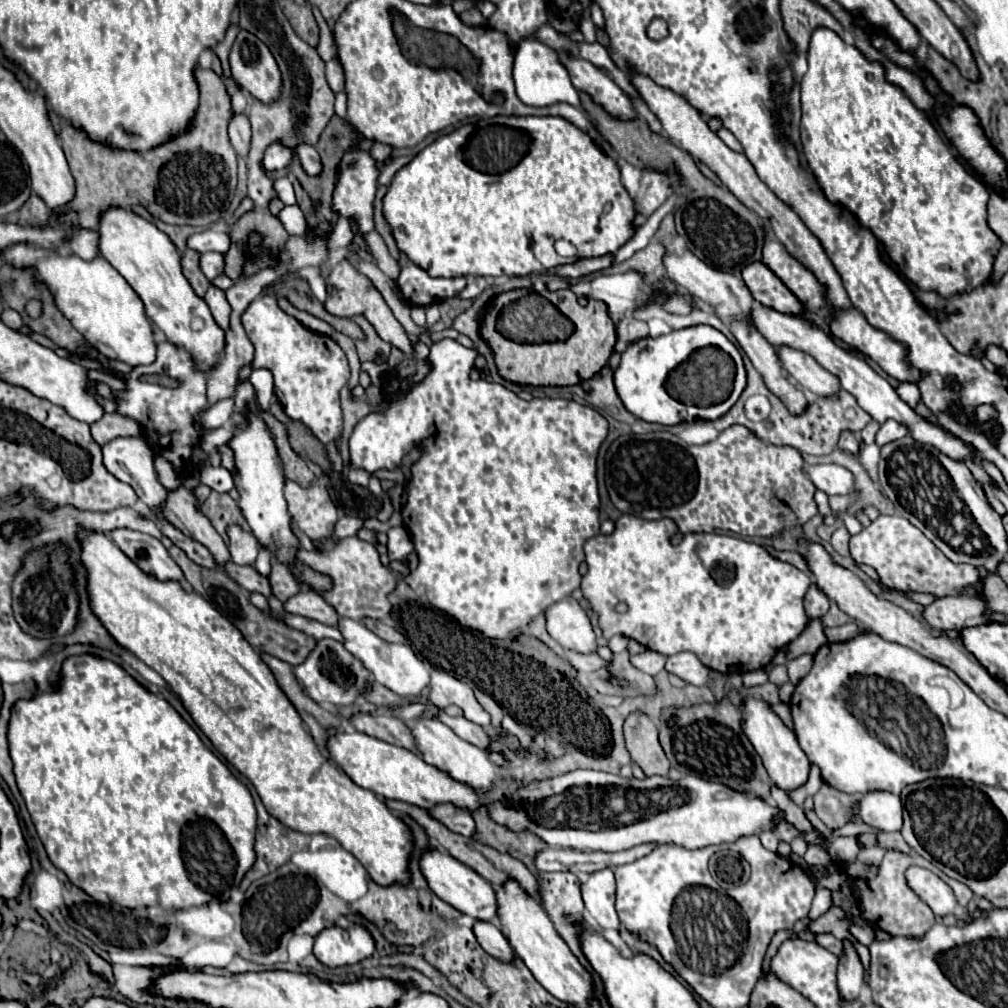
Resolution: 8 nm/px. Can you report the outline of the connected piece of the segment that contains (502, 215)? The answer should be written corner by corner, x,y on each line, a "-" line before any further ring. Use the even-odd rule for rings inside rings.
496,116
493,118
492,125
482,127
478,131
476,131
474,125
464,125
464,127
456,129
454,133
438,137
432,145
424,147
408,165
404,165
394,175
386,195
382,199
382,211
384,211
386,223
392,229
392,237
396,241
400,253
406,255
414,265
422,267
430,277
466,277
466,275
482,275
482,277
492,275
492,277
496,277
496,275
502,275
502,273
522,277
522,275
530,275
534,271
548,271
556,265
564,265
564,263
570,263
574,259
600,257
600,255
606,255
606,253
616,253
634,235
634,229
632,229
634,201
620,183
620,171
618,171
616,161
612,157
608,157
596,145
596,141
590,135
586,135
584,131
580,131
578,127
574,127
572,123
568,123
566,119
558,116
-
510,127
518,127
518,139
516,141
510,141
-
490,157
494,159
492,163
496,167
506,167
506,171
490,171
-
520,157
522,157
522,163
518,163
518,167
510,167
510,163
518,161
-
556,239
570,241
576,247
576,257
574,259
560,257
554,251

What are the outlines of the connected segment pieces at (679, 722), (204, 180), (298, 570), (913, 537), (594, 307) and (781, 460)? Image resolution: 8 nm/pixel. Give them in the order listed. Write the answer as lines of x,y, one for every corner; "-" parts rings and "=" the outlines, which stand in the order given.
728,699
714,705
694,705
690,709
664,709
660,715
660,745
670,763
682,773
702,775
702,779
734,787
734,791
742,791
746,795
758,795
766,801
770,797
770,779
762,767
760,755
754,751
754,745
746,739
746,735
742,735
742,711
736,709
=
198,67
196,81
200,87
200,107
198,107
196,117
192,119
188,131
180,137
172,137
168,143
154,147
152,151
146,151
146,153
110,149
102,143
90,141
84,131
74,129
70,123
62,125
60,145
68,159
70,171
76,179
76,197
70,203
70,207
78,213
82,227
88,227
88,229
98,227
102,213
110,207
130,209
132,205
142,205
148,209
148,213
152,217
156,217
164,223
172,223
172,225
212,225
214,221
218,221
224,215
224,211
228,209
230,201
234,199
234,191
236,191
238,157
228,139
228,123
230,123
230,115
234,115
234,113
232,113
230,95
226,91
222,77
218,77
212,69
=
246,411
244,417
246,417
246,425
236,427
234,437
228,441
228,447
234,451
234,461
236,461
236,471
232,475
234,475
234,485
240,493
238,507
244,519
248,521
260,547
268,549
276,561
286,563
290,567
290,573
294,575
294,579
298,579
300,585
316,593
326,593
332,587
332,579
296,561
296,551
300,549
300,541
292,531
294,517
290,515
288,503
284,499
286,477
284,477
284,467
280,461
280,453
276,449
274,435
270,433
268,425
258,413
=
882,515
858,535
852,535
850,555
856,563
874,567
880,583
888,589
896,589
902,593
930,593
938,599
946,595
978,595
976,585
980,581
980,573
974,565
954,565
930,539
926,539
926,535
922,535
922,531
918,531
918,527
896,515
=
520,288
502,293
497,297
494,309
490,309
484,315
482,337
486,339
488,347
494,353
494,363
498,367
500,377
504,377
506,381
518,383
518,385
532,385
532,387
576,385
576,383
582,383
582,381
594,377
608,363
612,349
614,349
614,343
616,343
616,331
614,331
614,325
608,317
606,303
596,301
596,299
588,299
584,295
576,295
572,289
562,289
562,291
544,289
540,293
550,303
554,303
558,307
558,311
562,311
562,315
566,315
574,323
574,333
564,341
540,343
540,345
530,345
530,343
520,345
520,343
514,343
510,339
504,339
496,331
494,325
496,325
497,318
504,306
517,301
529,291
529,289
=
732,425
704,445
688,445
680,437
658,431
644,435
622,435
606,453
606,489
610,501
630,515
642,519
668,517
684,533
712,533
716,529
732,531
742,537
776,537
784,527
802,527
818,513
814,501
814,483
802,473
804,459
794,447
772,445
758,439
744,425

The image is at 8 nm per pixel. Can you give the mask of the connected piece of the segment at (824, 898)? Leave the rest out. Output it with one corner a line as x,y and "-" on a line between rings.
818,889
816,897
814,897
814,903
812,903
812,909
810,909
810,915
808,915
810,921
824,915
830,907
832,907
832,891
830,889

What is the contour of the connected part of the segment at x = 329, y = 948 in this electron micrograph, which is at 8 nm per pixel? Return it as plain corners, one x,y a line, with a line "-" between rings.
342,927
322,929
314,941
314,955
326,967
344,967
368,959
374,953
374,941
364,927
350,931

